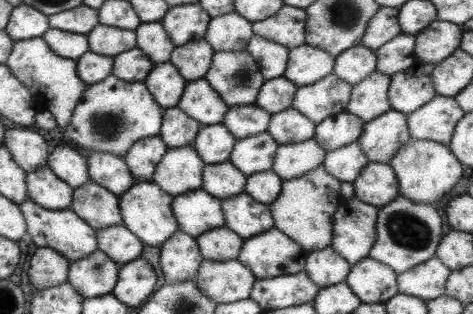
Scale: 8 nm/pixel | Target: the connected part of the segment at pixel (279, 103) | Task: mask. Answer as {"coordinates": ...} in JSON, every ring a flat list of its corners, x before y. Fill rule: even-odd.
{"coordinates":[[281,77,265,79,254,104,269,114,291,107,297,86]]}

